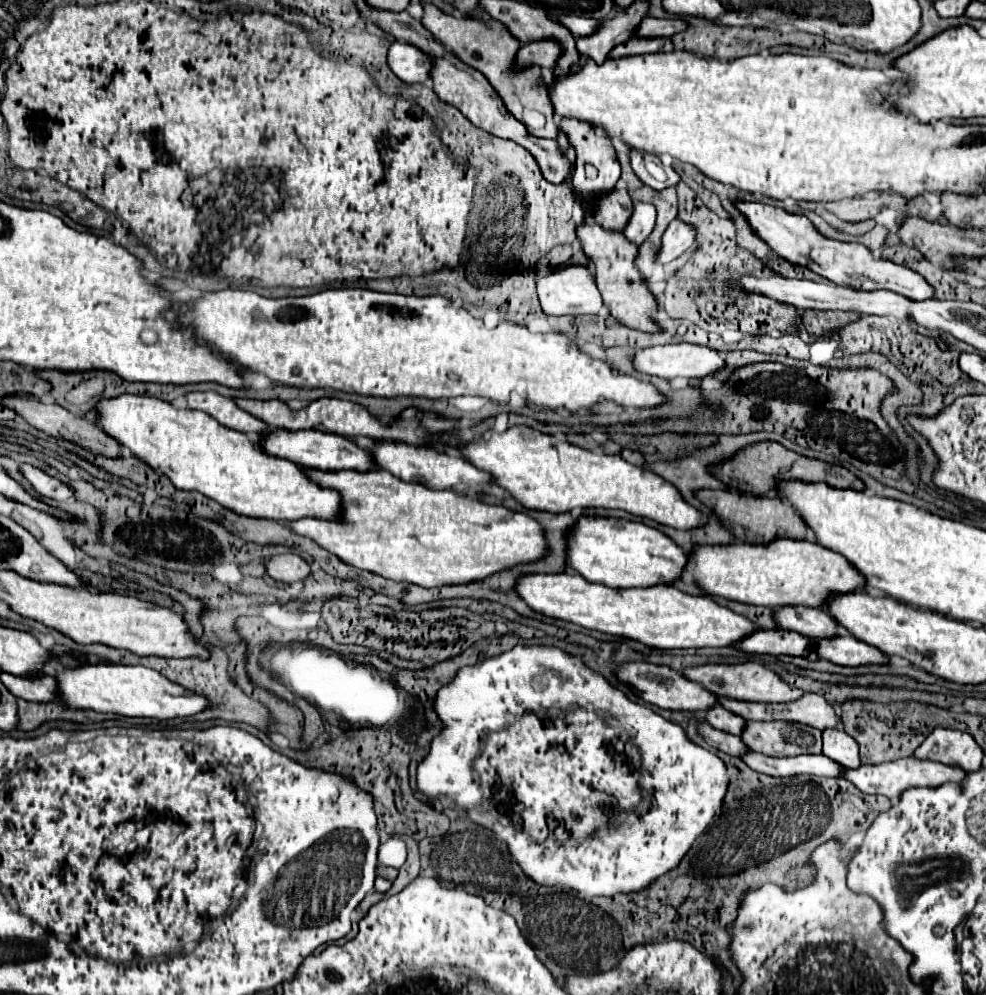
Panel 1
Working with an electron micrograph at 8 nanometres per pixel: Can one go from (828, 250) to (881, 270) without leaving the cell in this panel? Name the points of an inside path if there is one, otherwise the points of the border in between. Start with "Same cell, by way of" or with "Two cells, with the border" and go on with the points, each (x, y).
Same cell, by way of (833, 267)

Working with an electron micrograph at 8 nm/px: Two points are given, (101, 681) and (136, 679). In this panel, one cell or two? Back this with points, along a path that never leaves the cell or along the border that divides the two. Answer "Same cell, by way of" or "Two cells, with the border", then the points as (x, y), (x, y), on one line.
Same cell, by way of (124, 688)

